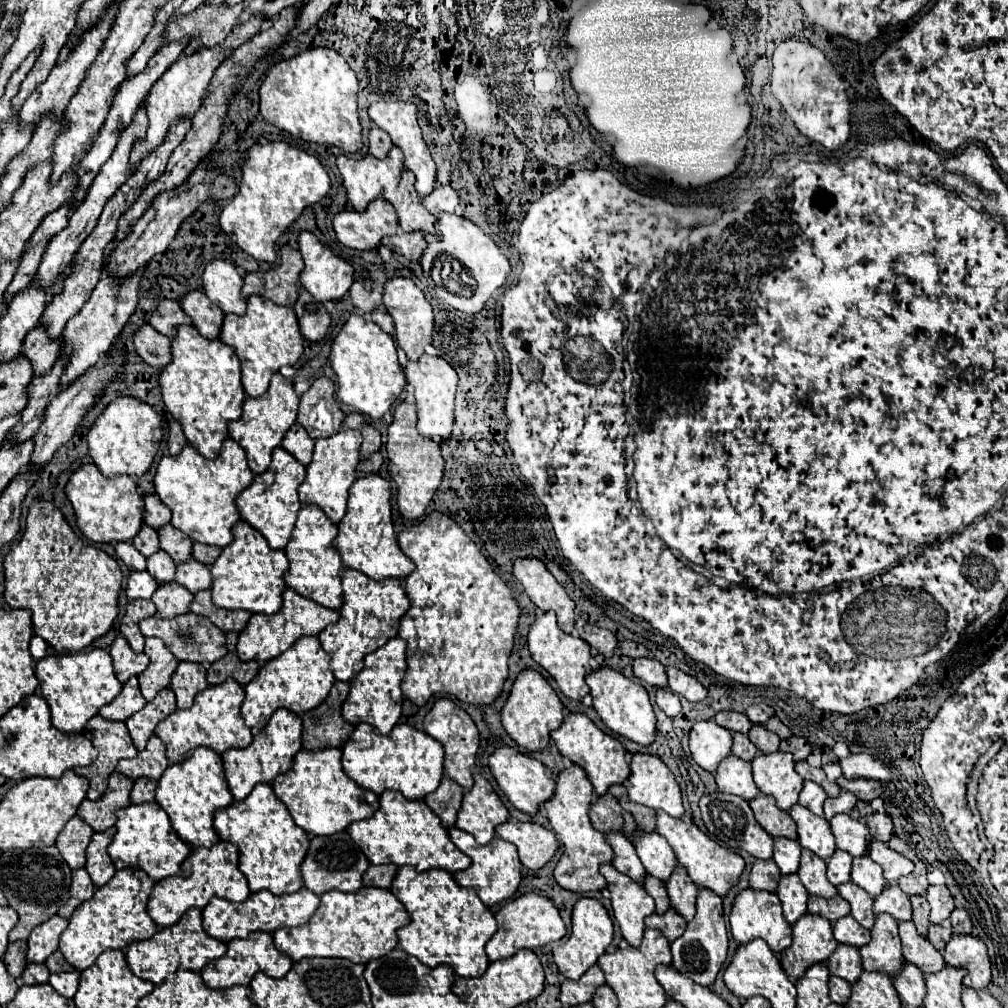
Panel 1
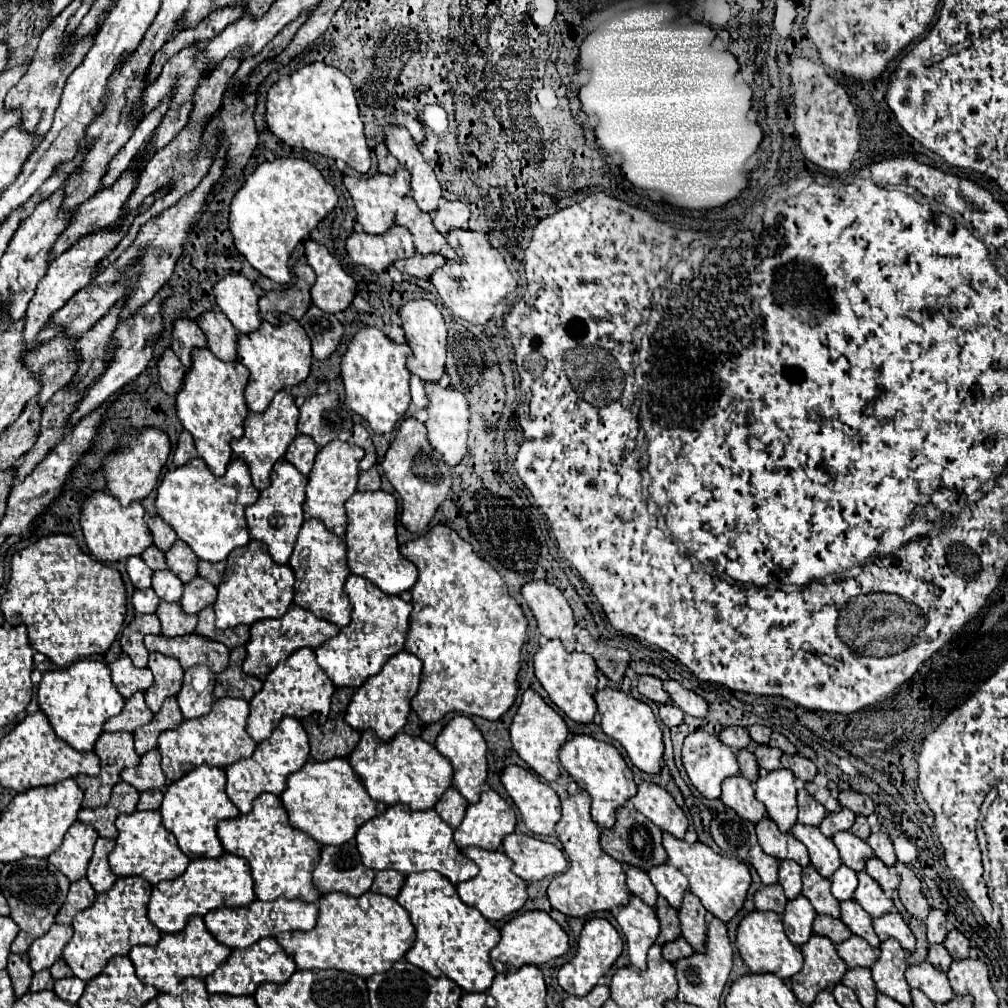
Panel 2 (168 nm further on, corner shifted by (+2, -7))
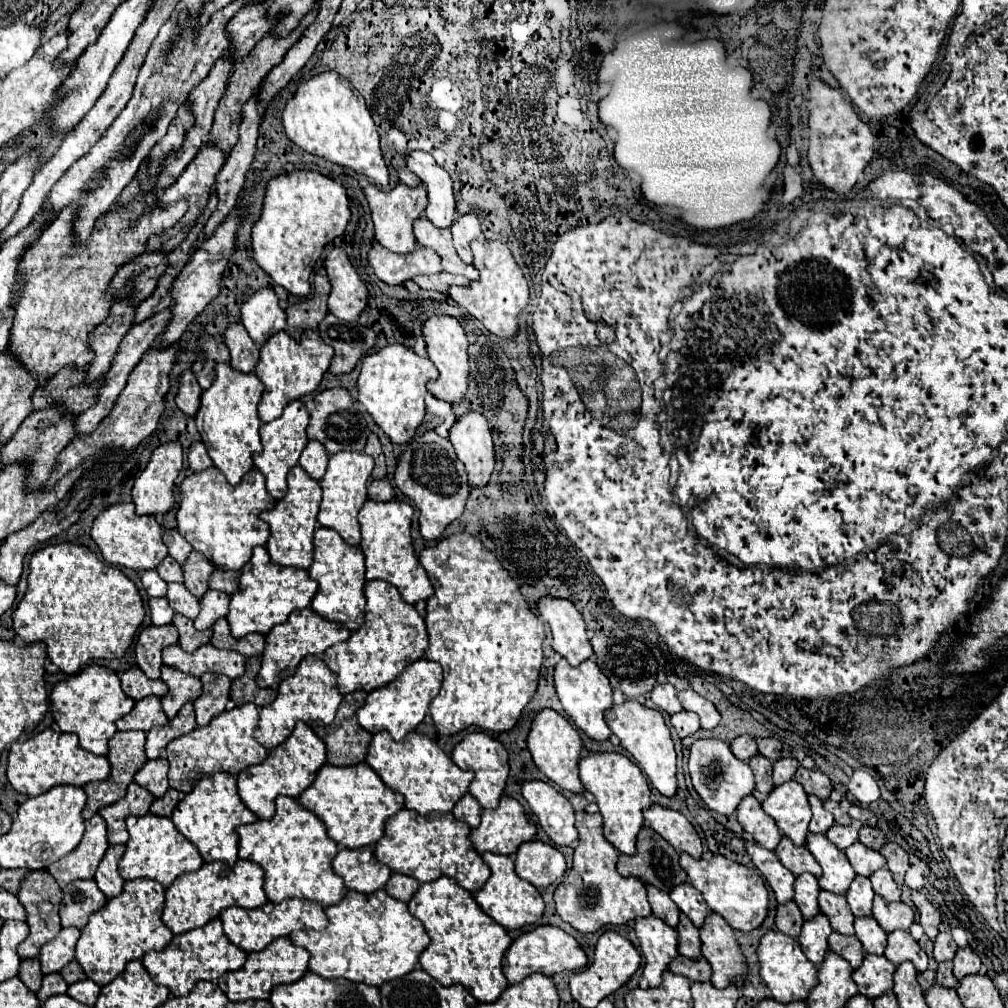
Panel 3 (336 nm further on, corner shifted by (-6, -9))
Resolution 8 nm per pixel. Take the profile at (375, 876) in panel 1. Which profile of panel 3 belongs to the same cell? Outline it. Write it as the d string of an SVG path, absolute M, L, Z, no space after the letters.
M392 874L384 890L396 900L410 902L410 898L418 890L418 886L420 886L420 882L416 878L410 878L406 874Z

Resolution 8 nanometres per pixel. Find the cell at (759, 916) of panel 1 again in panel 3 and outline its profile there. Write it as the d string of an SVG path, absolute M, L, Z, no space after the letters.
M768 930L758 944L758 958L760 958L760 976L766 982L766 986L772 992L772 998L778 1002L792 1002L792 1000L804 1000L808 996L808 990L816 986L816 966L808 962L804 956L798 940L792 936L780 932L780 930Z

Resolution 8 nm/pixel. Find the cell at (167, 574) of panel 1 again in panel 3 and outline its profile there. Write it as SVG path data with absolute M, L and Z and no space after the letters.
M170 582L166 598L168 598L170 606L174 608L174 612L178 612L178 614L184 614L188 618L196 618L200 612L198 598L194 594L190 594L190 590L184 584Z

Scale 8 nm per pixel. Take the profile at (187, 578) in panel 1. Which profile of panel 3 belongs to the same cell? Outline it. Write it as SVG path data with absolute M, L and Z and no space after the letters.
M208 590L200 598L200 614L194 618L194 628L204 630L210 628L218 618L224 618L228 614L228 602L230 596L218 590Z

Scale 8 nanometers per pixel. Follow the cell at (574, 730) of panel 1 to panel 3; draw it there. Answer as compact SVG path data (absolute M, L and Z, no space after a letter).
M588 752L588 756L580 758L578 770L584 788L594 794L594 800L604 818L604 838L620 852L634 854L636 836L644 824L642 810L652 804L650 788L644 774L634 762L618 752Z

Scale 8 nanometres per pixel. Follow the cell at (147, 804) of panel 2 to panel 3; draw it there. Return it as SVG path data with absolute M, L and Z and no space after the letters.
M168 788L162 798L156 798L156 800L152 802L150 812L156 814L156 816L170 816L172 810L176 808L178 800L180 800L180 794L178 794L174 788Z

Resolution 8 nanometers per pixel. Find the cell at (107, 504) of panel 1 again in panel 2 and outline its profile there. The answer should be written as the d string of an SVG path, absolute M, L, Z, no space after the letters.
M104 492L90 494L84 500L82 520L80 520L90 554L96 556L96 560L100 562L120 562L126 560L128 556L140 556L152 544L152 534L144 514L146 512L140 502L132 502L130 506L124 508L112 494Z

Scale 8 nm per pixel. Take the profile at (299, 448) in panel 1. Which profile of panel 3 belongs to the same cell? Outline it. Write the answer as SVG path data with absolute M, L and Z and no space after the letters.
M310 440L306 444L306 448L302 450L302 456L300 456L300 466L314 478L314 480L320 480L326 472L326 466L328 466L328 454L324 450L324 446L320 446L320 442L316 440Z

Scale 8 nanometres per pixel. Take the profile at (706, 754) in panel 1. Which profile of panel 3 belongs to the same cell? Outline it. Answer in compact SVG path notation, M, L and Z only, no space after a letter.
M714 738L696 740L690 748L688 772L692 776L692 784L694 784L696 792L704 800L704 804L718 814L726 814L726 816L734 814L736 806L740 804L740 798L744 798L744 794L752 794L752 790L754 790L754 776L752 776L750 766L746 762L738 760L732 754L730 744L726 744L722 740L714 740Z

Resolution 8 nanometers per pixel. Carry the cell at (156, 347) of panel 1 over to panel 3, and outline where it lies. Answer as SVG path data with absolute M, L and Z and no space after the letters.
M192 370L182 372L180 380L178 380L178 394L176 394L178 408L184 414L194 416L196 410L198 410L198 406L200 406L200 394L202 394L202 388L198 386L196 376L192 374Z

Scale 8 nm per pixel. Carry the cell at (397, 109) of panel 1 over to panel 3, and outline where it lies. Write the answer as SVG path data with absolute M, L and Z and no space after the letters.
M414 150L406 160L408 170L412 170L428 190L426 218L438 226L448 228L454 222L456 202L452 192L452 180L444 168L440 168L428 152Z

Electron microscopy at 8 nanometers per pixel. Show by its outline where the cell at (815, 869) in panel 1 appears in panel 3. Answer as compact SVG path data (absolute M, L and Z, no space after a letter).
M820 890L818 896L820 910L828 916L832 928L840 934L854 934L854 914L848 910L848 902L842 894L834 894L828 890Z

